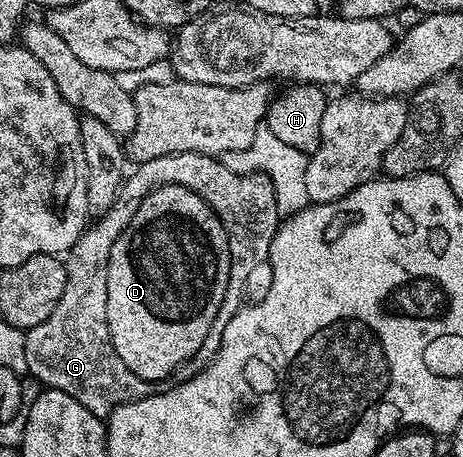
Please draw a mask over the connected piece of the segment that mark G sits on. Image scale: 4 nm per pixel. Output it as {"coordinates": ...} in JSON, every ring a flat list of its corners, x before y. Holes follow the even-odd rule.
{"coordinates":[[90,224,86,228,81,238,70,247,68,253,64,254,63,260,65,270,67,271,67,287,63,287,63,295,59,295,59,303,55,303,55,311,51,311,51,315,47,315,47,319,43,319,43,323,39,323,39,327,31,327,25,333,28,376,31,375,35,380,42,381,40,384,44,388,58,389,67,395,71,395,71,399,83,403,83,407,87,407,87,411,91,411,102,419,108,418,116,405,122,405,124,401,134,401,140,397,145,397,145,385,141,385,141,381,133,381,133,377,129,377,127,363,123,363,123,359,119,359,115,347,105,347,105,343,111,343,111,331,107,327,107,319,101,319,101,317,99,319,91,319,93,317,91,311,95,311,91,295,99,293,99,295,107,297,105,277,103,275,95,277,89,273,91,259,95,255,104,256,108,254,109,248,114,245,114,240,118,237,120,230,119,225],[101,357,107,357,107,361,111,361,111,365,107,365,107,369,111,367,111,373,97,373]]}

